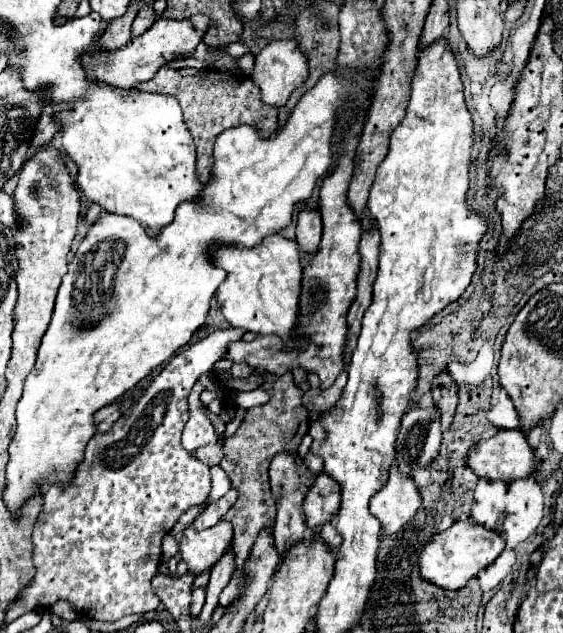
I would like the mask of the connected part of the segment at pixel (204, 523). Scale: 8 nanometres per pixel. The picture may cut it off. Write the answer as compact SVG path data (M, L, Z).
M231 488L223 498L219 498L217 502L213 502L213 504L209 504L197 518L195 518L195 522L191 524L195 530L205 530L205 528L211 528L211 526L215 526L221 518L223 518L223 514L235 504L235 500L237 500L237 492L235 492L235 488Z

